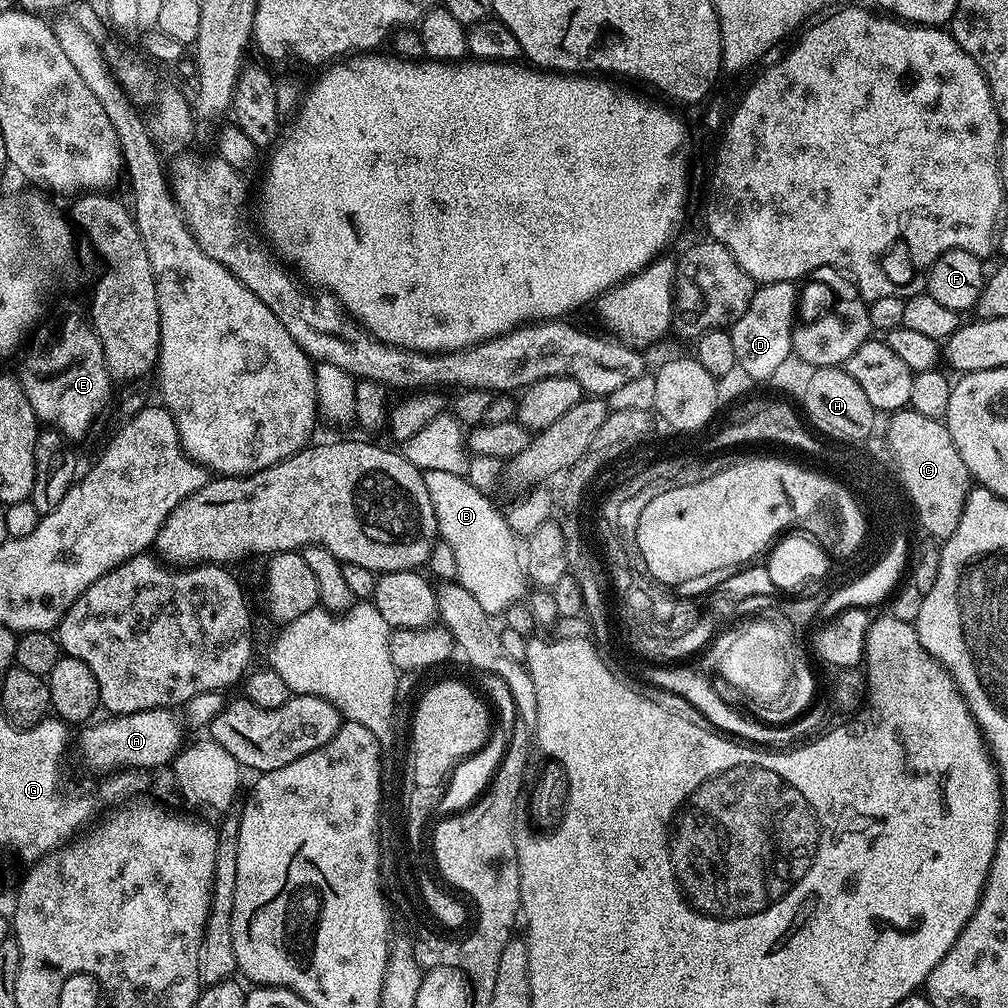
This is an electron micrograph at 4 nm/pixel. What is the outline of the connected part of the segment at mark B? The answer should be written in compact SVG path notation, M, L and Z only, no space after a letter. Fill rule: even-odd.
M444 470L423 473L423 482L434 508L437 533L454 552L457 583L470 591L484 612L497 616L508 601L519 596L524 583L522 560L517 554L518 540L507 517L492 504L490 496L476 489L467 477Z

